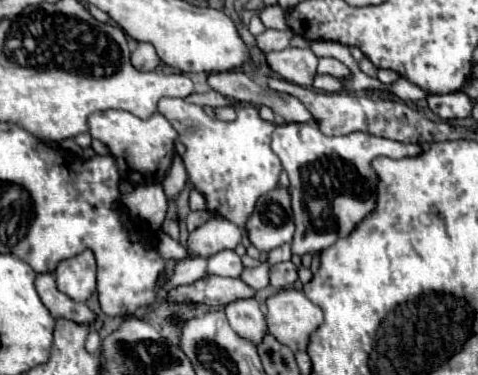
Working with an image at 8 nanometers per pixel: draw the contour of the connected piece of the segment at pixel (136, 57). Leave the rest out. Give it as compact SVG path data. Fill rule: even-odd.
M138 42L138 48L132 52L132 66L142 72L148 72L148 70L156 70L158 64L160 64L160 58L154 46L146 42Z

